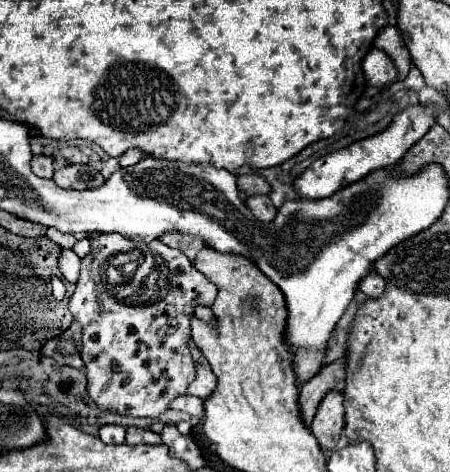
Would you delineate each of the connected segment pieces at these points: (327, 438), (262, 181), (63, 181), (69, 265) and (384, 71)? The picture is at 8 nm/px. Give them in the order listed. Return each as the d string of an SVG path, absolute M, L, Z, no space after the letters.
M328 392L318 406L312 422L312 434L324 450L334 450L344 428L344 398L340 392Z
M244 174L236 178L238 188L246 194L246 196L254 196L254 194L270 194L270 184L266 178L258 176L258 174Z
M70 164L54 172L54 182L60 188L80 188L90 190L104 184L104 178L100 172L94 172L90 166L84 164Z
M62 250L60 252L60 272L68 282L78 282L80 276L80 258L72 250Z
M372 48L366 54L366 60L362 60L362 72L366 76L366 82L372 86L392 84L396 78L396 68L392 60L378 48Z

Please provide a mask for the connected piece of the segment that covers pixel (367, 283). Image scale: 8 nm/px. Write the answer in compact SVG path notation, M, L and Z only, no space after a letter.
M370 274L366 276L366 280L362 280L362 284L358 286L360 292L364 292L366 296L380 296L384 292L384 280L378 274Z

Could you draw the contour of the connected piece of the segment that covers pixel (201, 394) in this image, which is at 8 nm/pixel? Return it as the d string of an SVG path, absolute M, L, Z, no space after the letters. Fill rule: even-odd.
M190 340L188 342L188 348L190 348L190 354L192 354L192 360L196 364L196 378L194 382L190 384L188 388L188 394L190 396L198 396L198 398L206 398L214 392L216 388L216 376L208 364L208 360L202 356L202 352L198 350L198 346Z

